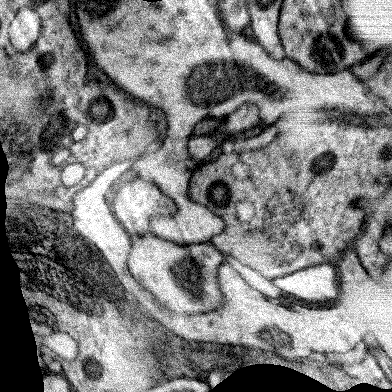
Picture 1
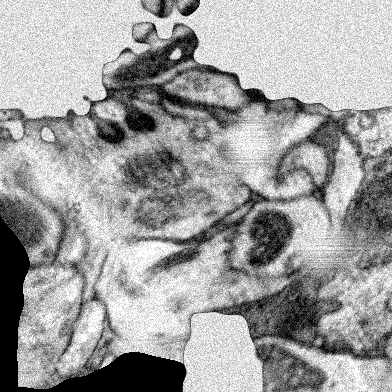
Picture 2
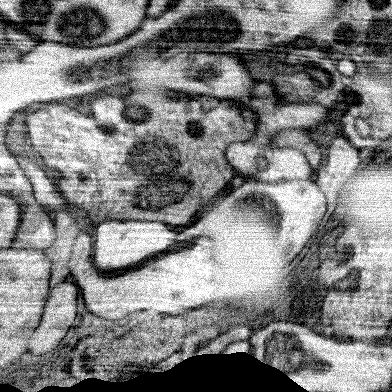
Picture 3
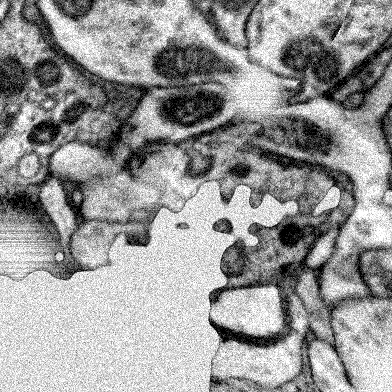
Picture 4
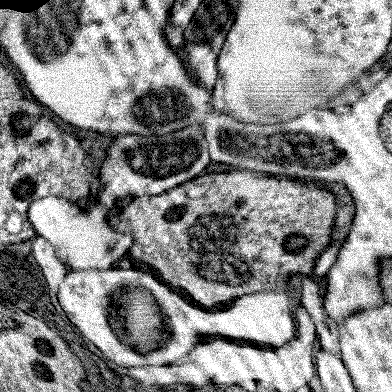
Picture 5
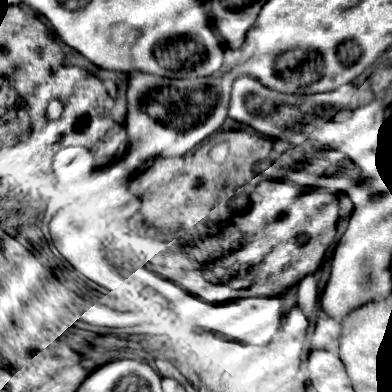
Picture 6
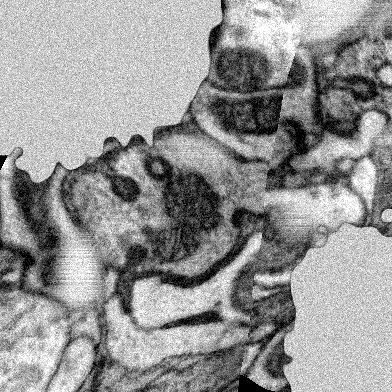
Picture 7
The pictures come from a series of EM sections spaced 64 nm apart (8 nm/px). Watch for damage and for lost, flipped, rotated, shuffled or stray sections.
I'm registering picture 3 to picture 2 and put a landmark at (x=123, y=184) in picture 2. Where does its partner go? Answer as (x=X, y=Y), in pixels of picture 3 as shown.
(x=121, y=174)

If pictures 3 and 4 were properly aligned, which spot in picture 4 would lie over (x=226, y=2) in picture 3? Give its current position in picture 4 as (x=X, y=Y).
(x=166, y=40)

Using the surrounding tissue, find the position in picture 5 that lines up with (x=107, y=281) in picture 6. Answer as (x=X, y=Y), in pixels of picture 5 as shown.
(x=103, y=345)

